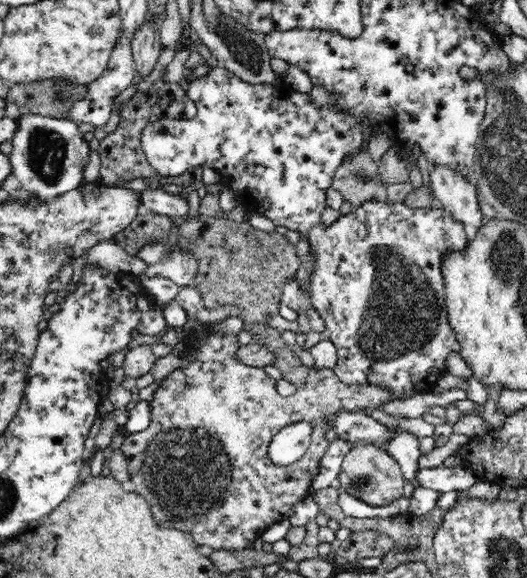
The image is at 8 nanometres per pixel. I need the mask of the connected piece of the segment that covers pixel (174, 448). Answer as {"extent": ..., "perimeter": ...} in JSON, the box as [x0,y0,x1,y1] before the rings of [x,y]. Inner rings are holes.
{"extent":[121,328,396,551],"perimeter":[[[206,328],[196,336],[196,338],[190,338],[190,336],[184,336],[186,344],[192,348],[192,354],[194,354],[194,362],[178,368],[178,370],[172,371],[168,376],[162,379],[157,390],[155,391],[150,405],[150,424],[147,430],[140,433],[125,434],[124,440],[121,446],[122,454],[128,463],[129,479],[134,482],[136,488],[135,493],[142,496],[150,507],[153,519],[162,528],[174,528],[182,532],[190,533],[193,539],[202,546],[210,546],[215,550],[223,551],[244,551],[246,547],[250,547],[251,543],[258,538],[261,538],[262,534],[268,530],[271,524],[276,522],[282,522],[289,516],[292,506],[302,502],[307,495],[310,494],[309,489],[312,486],[312,480],[314,474],[318,472],[320,466],[320,460],[324,456],[326,449],[329,446],[329,440],[326,439],[326,434],[330,430],[330,426],[336,423],[336,414],[338,412],[363,412],[362,410],[377,410],[382,404],[388,404],[390,400],[394,400],[396,393],[391,388],[382,385],[371,384],[344,384],[334,370],[326,370],[324,368],[318,368],[313,365],[308,371],[308,378],[306,378],[302,386],[297,387],[297,392],[288,397],[282,397],[276,391],[276,379],[270,377],[263,368],[253,367],[247,364],[242,364],[240,358],[237,356],[237,352],[240,350],[240,342],[238,342],[238,336],[232,334],[210,334]],[[294,422],[307,422],[311,424],[312,435],[311,441],[308,445],[306,452],[296,462],[287,465],[277,465],[268,457],[268,446],[273,437],[286,428],[288,424],[294,424]]]}

